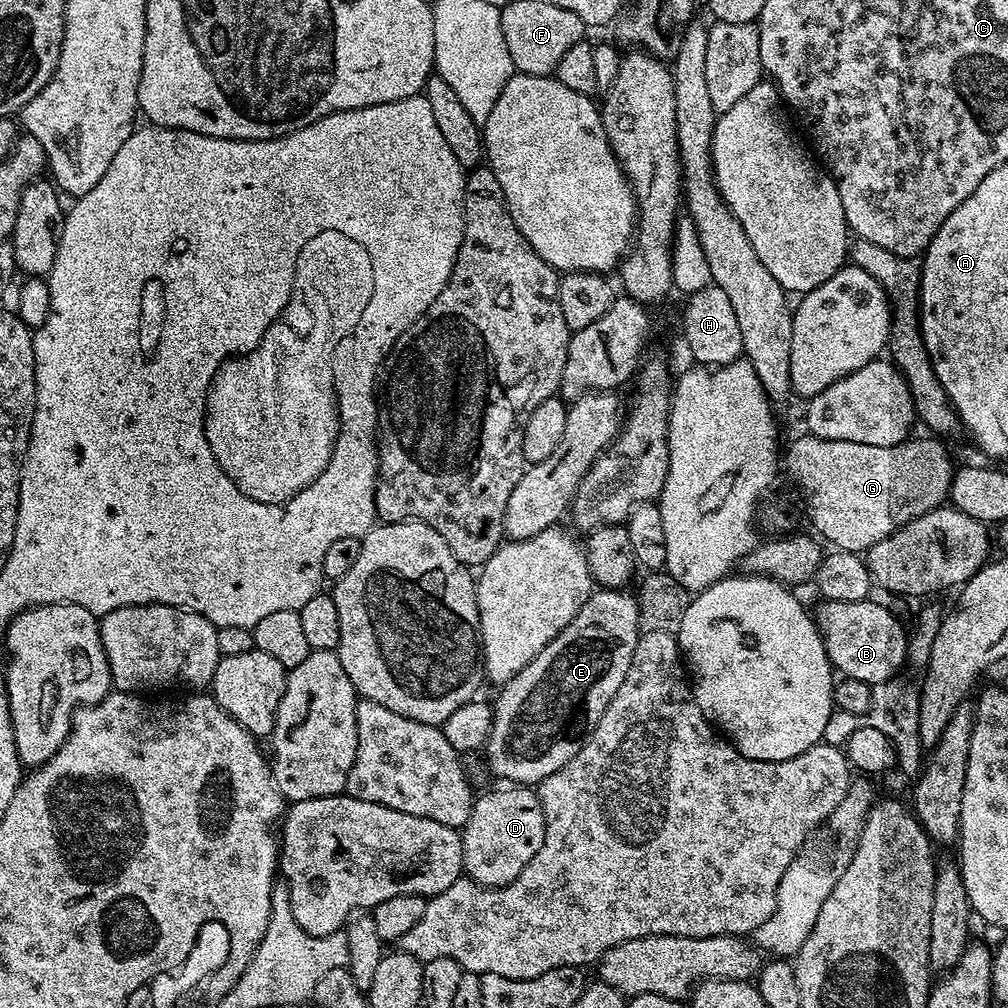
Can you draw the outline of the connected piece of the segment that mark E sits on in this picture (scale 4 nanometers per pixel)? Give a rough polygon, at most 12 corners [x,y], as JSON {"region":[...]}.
{"region":[[600,588],[494,699],[489,770],[539,785],[618,694],[640,602]]}

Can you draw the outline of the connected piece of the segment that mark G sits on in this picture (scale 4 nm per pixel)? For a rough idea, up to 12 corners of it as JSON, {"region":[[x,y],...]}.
{"region":[[804,432],[784,450],[813,531],[867,553],[949,497],[937,437]]}

